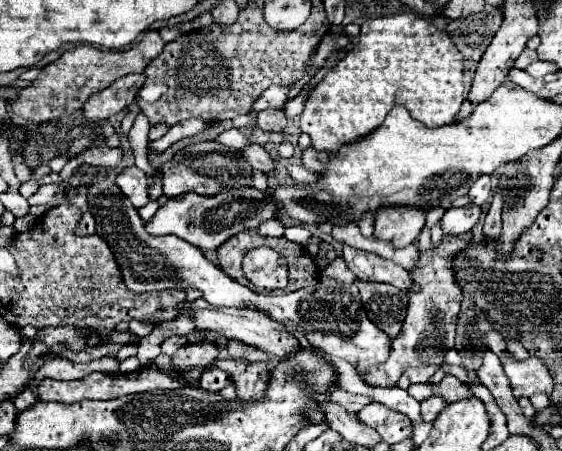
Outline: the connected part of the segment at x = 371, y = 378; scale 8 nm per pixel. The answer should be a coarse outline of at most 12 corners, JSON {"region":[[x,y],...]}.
{"region":[[471,233],[445,235],[411,271],[389,359],[361,375],[393,387],[409,367],[441,365],[463,299],[451,259]]}

